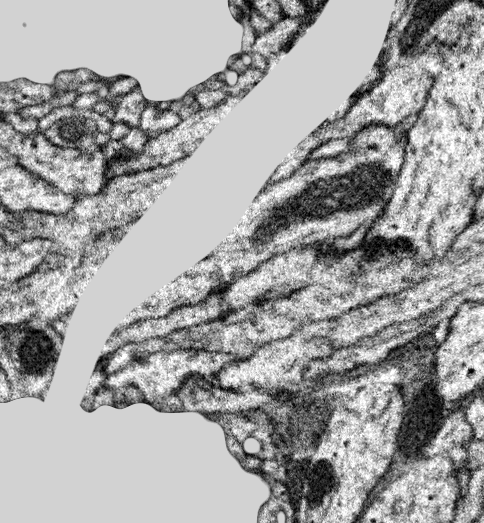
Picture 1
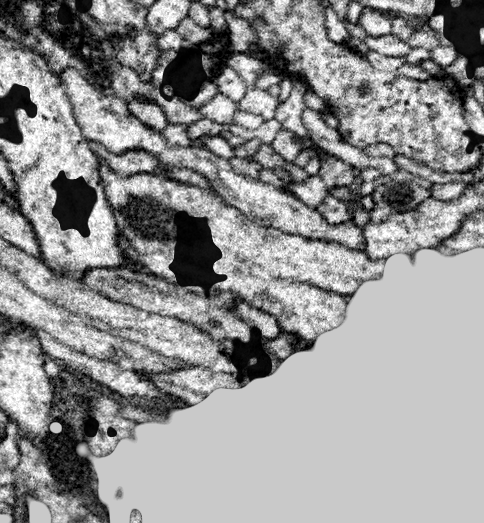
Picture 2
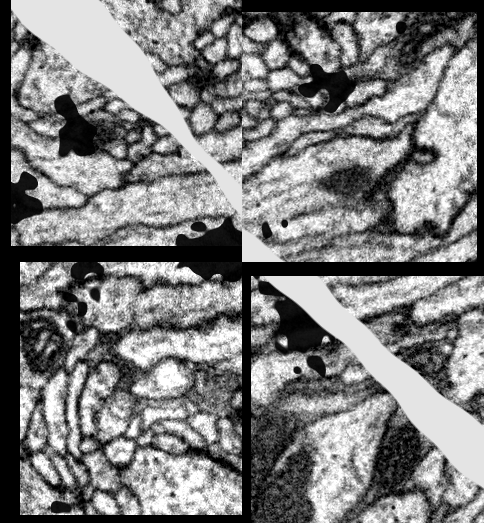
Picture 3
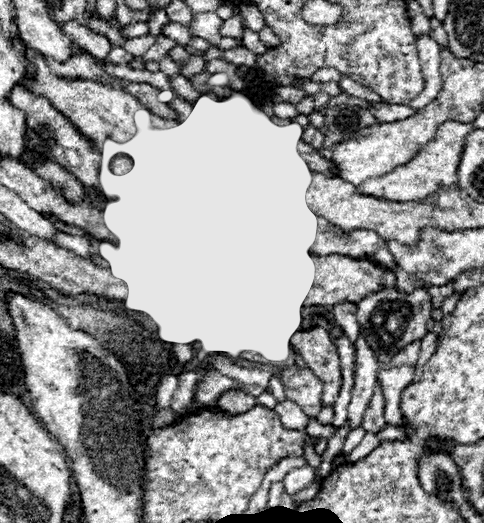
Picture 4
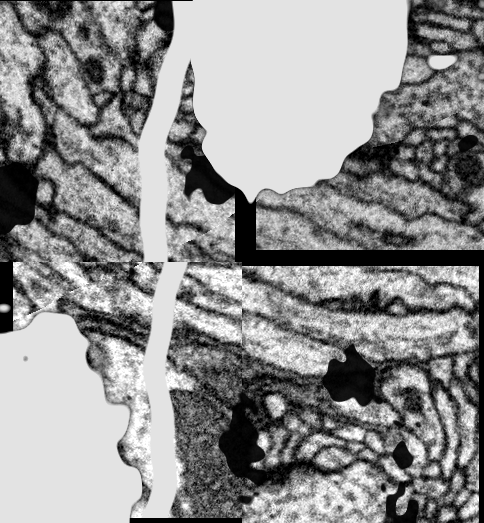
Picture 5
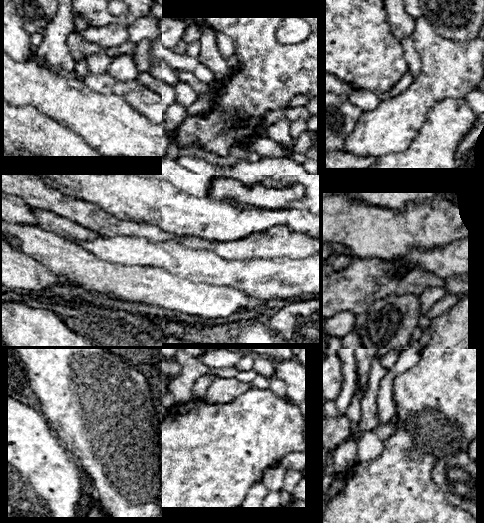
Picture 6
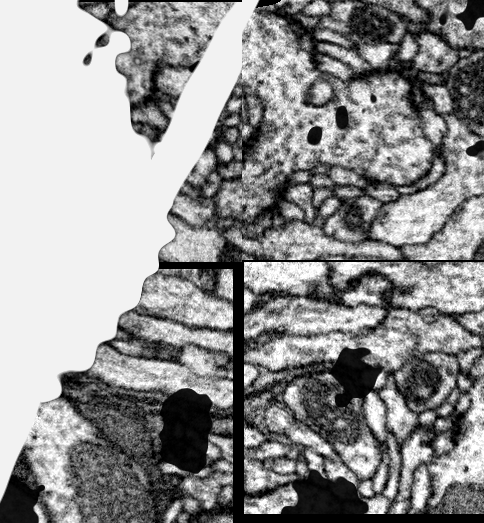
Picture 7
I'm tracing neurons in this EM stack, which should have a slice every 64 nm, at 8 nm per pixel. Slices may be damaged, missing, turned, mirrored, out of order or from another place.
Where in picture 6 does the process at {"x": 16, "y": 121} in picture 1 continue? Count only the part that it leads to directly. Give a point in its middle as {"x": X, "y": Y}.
{"x": 366, "y": 101}

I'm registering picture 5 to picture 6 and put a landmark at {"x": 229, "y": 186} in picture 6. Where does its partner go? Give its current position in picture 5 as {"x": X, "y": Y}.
{"x": 360, "y": 226}

